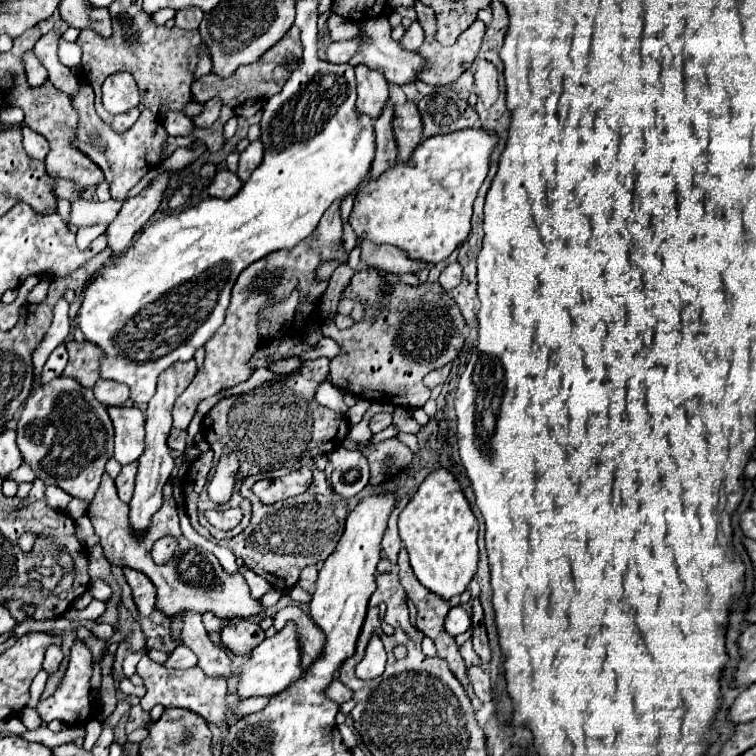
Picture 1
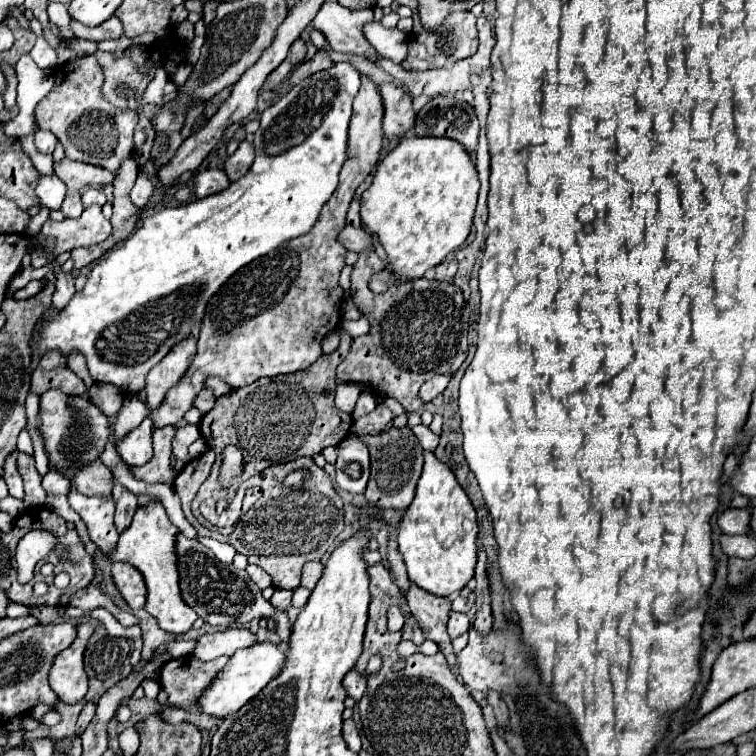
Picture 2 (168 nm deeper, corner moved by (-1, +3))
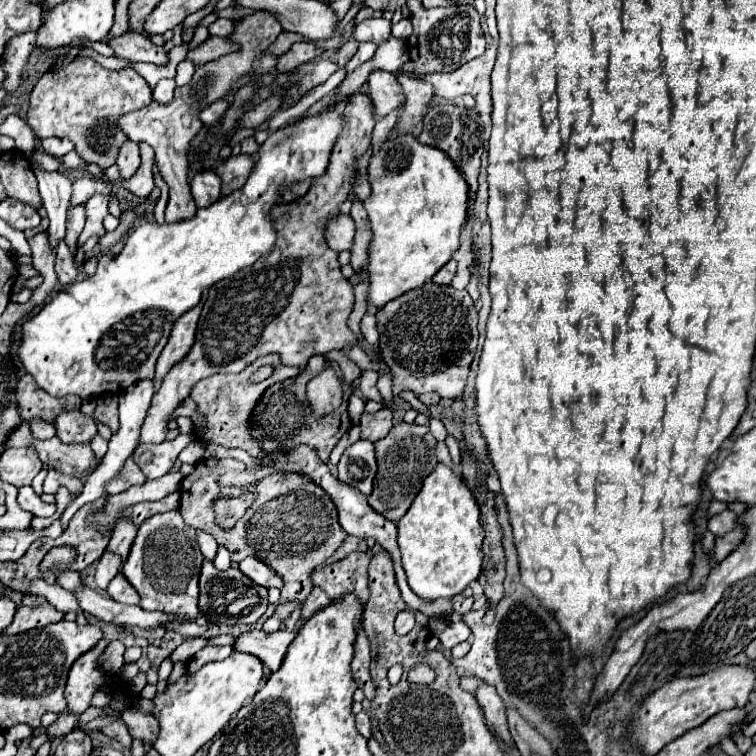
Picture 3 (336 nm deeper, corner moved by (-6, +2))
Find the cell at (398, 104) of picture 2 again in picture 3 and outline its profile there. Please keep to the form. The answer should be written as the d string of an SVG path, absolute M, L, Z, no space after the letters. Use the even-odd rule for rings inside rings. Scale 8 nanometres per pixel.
M372 70L372 74L368 76L368 86L370 86L368 96L372 98L376 116L386 116L394 108L404 104L404 94L394 74L386 70Z

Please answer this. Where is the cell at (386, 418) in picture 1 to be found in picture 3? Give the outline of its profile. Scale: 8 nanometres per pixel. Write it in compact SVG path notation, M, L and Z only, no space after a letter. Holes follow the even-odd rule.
M382 408L376 414L364 412L360 418L360 438L362 440L378 442L390 432L390 428L392 428L392 410L390 408Z

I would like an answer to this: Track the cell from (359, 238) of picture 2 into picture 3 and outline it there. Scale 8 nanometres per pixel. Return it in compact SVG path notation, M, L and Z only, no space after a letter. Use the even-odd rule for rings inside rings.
M340 212L336 218L326 222L324 236L326 236L326 242L328 242L328 246L332 250L336 250L336 252L350 250L352 238L354 238L354 222L352 222L352 218L348 214Z

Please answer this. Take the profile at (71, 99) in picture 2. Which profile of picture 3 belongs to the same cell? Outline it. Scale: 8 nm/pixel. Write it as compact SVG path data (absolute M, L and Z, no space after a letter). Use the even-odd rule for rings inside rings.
M76 56L74 62L60 72L46 72L36 82L30 94L26 122L42 140L50 136L72 140L80 158L98 164L104 170L116 162L116 154L126 142L124 134L116 130L116 118L120 114L140 110L150 102L152 92L134 68L112 72L102 68L90 56Z

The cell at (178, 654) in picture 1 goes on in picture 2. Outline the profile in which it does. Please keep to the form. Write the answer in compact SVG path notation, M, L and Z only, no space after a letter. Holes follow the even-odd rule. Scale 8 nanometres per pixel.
M225 629L225 631L203 635L197 641L191 655L201 659L201 661L211 661L211 659L217 659L221 655L231 657L237 649L251 647L255 641L257 639L249 629Z

